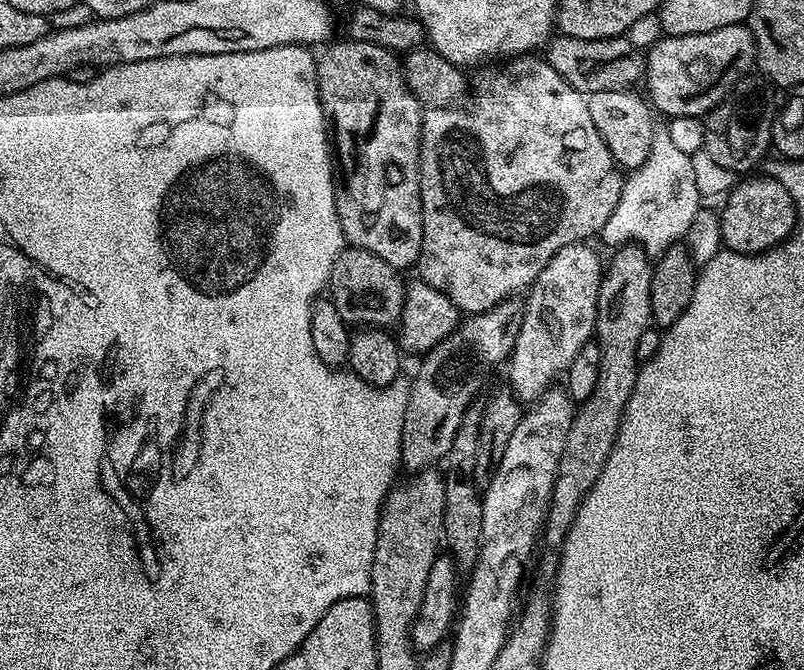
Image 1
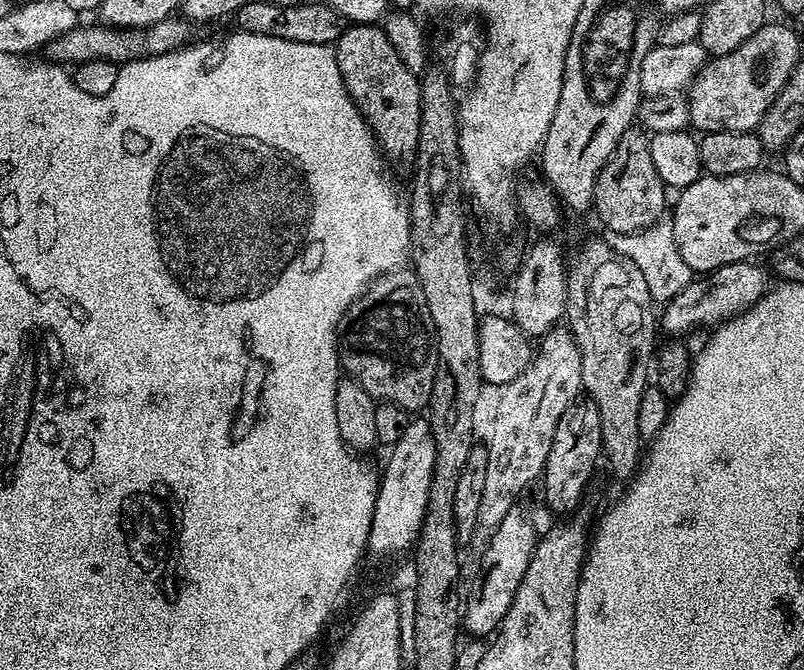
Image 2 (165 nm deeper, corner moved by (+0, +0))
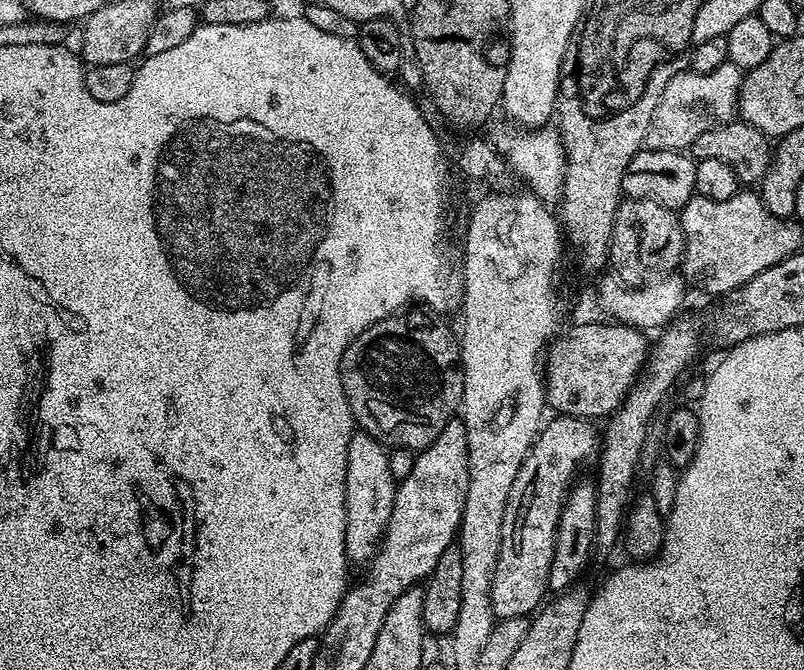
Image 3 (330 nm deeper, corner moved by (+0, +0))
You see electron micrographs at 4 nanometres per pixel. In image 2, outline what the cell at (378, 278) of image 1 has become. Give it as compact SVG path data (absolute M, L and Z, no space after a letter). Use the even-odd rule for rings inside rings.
M415 271L385 272L345 310L338 333L338 359L347 379L356 380L373 400L396 404L405 410L429 407L438 367L436 331L430 318L430 306L426 306L426 294L422 294Z

